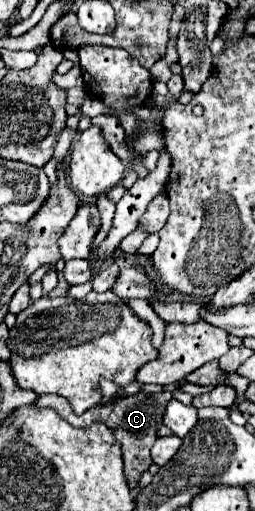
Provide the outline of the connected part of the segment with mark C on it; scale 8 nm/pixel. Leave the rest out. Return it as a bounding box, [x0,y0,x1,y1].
[70,392,172,488]

